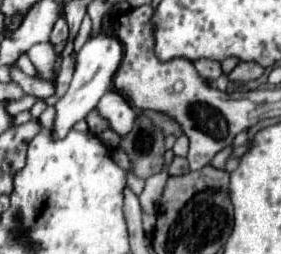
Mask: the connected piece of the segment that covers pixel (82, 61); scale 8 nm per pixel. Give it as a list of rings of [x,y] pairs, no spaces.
[[[98,34],[92,36],[82,50],[76,56],[76,68],[74,68],[74,78],[72,84],[68,88],[68,92],[56,102],[56,120],[54,126],[50,130],[50,136],[54,140],[62,140],[76,122],[84,120],[88,116],[88,112],[92,112],[96,108],[96,102],[112,88],[112,76],[118,70],[122,62],[122,46],[118,42],[116,36],[112,34]]]

